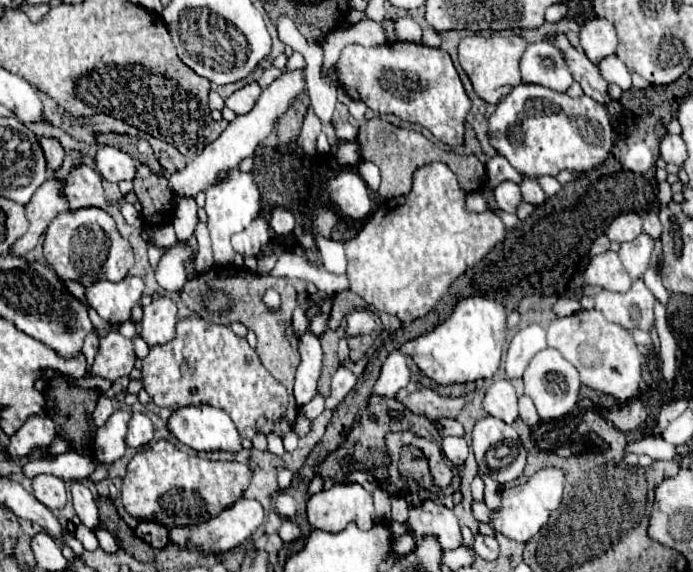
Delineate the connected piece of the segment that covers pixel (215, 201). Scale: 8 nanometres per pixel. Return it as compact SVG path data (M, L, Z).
M231 169L231 171L219 173L219 181L217 181L215 185L209 185L209 187L205 189L205 195L207 195L207 203L205 203L207 227L209 227L209 231L211 231L215 265L217 265L217 267L231 267L231 265L233 265L233 257L235 257L235 251L233 251L229 239L231 239L233 233L243 231L245 227L249 227L249 223L251 223L255 217L259 217L263 191L261 191L259 185L255 183L253 171Z

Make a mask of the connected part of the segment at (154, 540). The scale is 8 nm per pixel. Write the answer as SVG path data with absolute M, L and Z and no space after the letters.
M139 521L139 525L135 527L135 533L155 549L163 549L165 545L169 545L167 527L159 525L155 521Z

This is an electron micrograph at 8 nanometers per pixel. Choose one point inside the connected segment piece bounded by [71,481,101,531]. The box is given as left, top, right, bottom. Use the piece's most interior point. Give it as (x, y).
(86, 509)

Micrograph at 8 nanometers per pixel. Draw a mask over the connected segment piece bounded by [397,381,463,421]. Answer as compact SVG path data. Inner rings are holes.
M411 381L405 389L397 393L397 399L413 413L425 415L431 421L437 421L441 417L457 417L463 409L461 397L441 397L433 389L423 387L421 383Z

